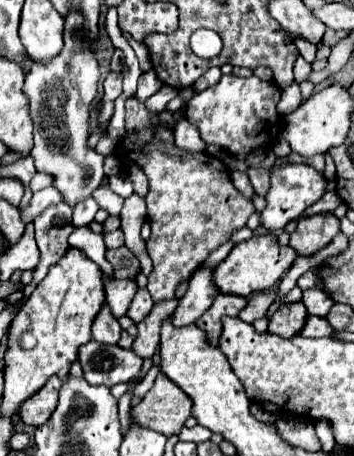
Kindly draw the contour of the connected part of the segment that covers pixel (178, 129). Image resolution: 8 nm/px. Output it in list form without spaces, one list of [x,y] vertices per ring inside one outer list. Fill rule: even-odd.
[[[186,115],[178,117],[174,121],[174,135],[176,135],[176,145],[186,151],[204,151],[206,143],[200,139],[198,129],[190,125]]]

